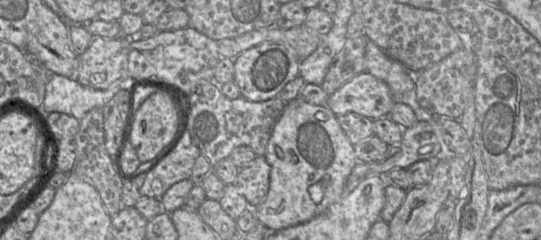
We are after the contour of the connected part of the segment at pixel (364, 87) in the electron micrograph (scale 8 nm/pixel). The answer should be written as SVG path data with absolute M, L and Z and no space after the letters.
M363 72L329 95L326 106L337 117L357 113L376 120L388 117L394 104L388 85Z

